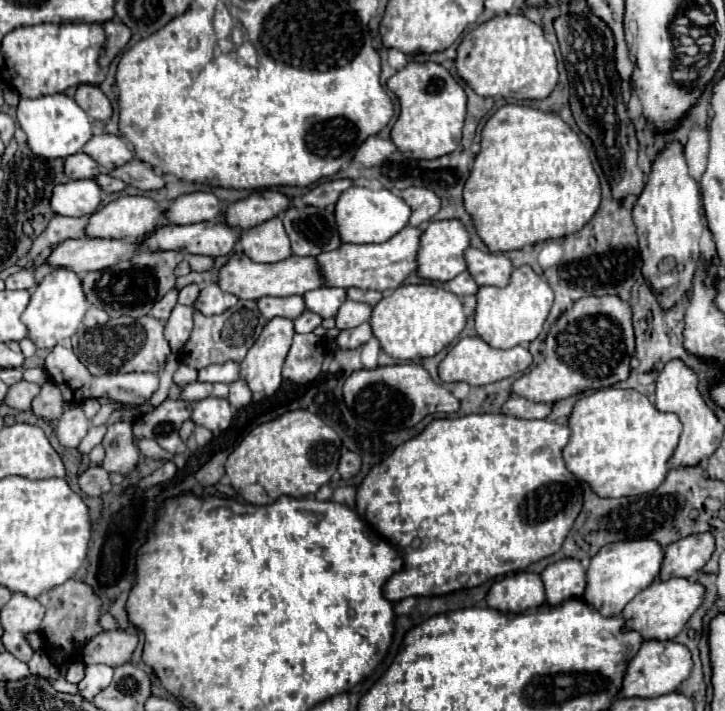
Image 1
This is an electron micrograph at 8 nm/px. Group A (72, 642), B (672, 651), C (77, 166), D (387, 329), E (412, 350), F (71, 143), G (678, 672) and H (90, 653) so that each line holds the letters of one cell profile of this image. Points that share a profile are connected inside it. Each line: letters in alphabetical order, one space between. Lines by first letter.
A
B G
C
D E
F
H

